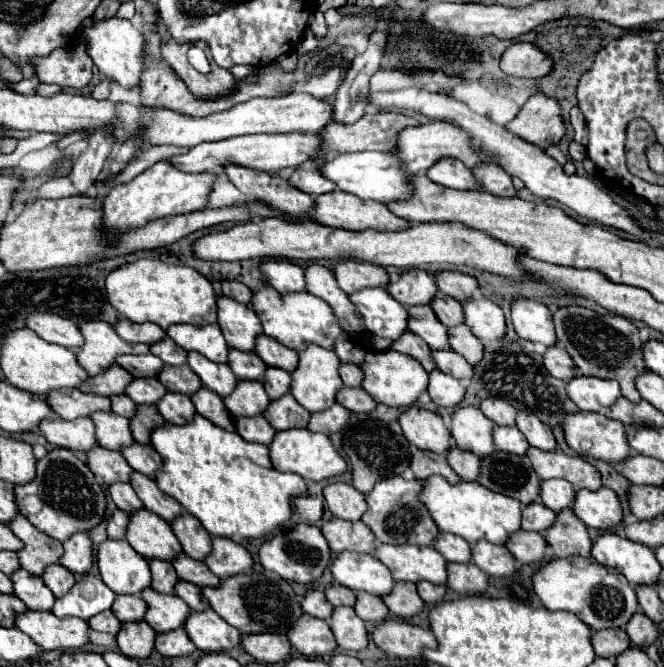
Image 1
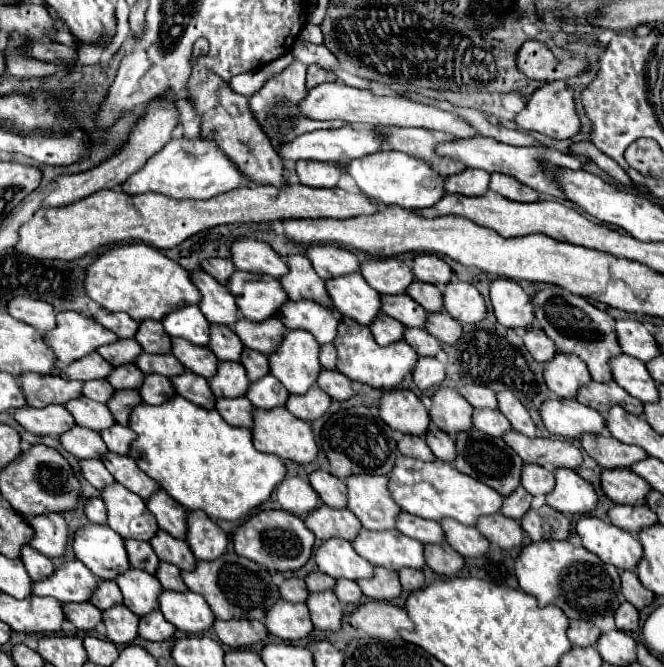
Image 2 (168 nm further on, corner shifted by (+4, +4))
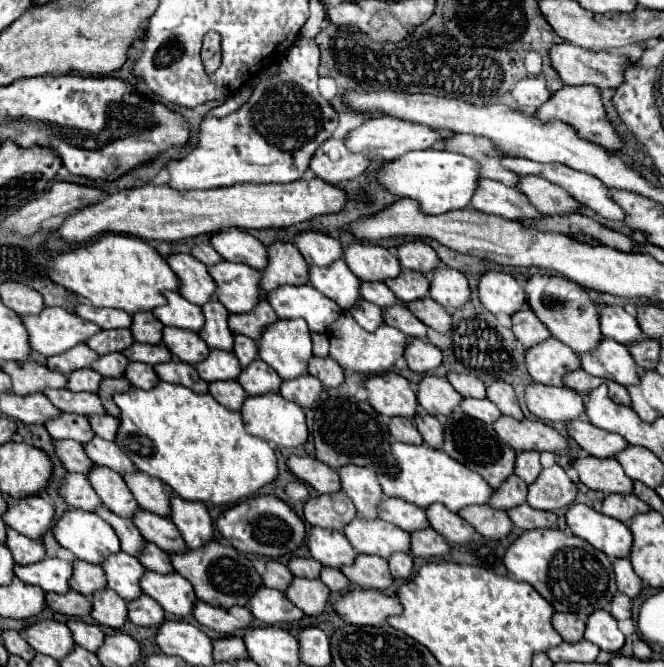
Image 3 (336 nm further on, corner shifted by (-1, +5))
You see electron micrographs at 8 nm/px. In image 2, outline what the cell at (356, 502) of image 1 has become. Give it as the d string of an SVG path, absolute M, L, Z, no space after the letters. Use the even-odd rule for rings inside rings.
M314 471L310 473L310 485L320 495L320 499L334 509L346 509L346 483L334 477L328 471Z

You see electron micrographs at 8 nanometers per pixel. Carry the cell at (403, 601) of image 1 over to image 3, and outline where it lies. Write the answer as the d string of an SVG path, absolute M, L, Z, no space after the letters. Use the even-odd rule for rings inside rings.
M357 554L355 562L351 566L341 566L339 570L353 584L357 584L361 588L385 590L393 582L387 560L379 558L379 556L371 556L371 554Z

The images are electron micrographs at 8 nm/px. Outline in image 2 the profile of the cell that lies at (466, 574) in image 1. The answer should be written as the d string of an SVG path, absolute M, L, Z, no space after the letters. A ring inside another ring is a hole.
M448 543L426 545L426 565L440 577L452 577L464 567L464 557L458 555Z

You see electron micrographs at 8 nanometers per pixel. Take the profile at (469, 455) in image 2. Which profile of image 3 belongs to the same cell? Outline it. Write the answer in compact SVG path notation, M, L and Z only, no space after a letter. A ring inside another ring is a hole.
M455 408L451 412L451 416L445 416L441 418L441 424L443 424L443 448L445 452L461 462L463 466L467 466L469 470L475 470L477 474L483 476L483 480L491 486L491 488L497 488L507 476L513 474L513 466L515 466L515 450L511 446L507 446L497 434L495 430L485 424L485 422L479 422L467 414L463 414L459 408Z

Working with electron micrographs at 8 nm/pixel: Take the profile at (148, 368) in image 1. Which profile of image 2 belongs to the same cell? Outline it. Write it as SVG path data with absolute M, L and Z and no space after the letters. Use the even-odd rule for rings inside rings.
M120 339L112 345L104 345L98 349L98 353L112 363L114 367L126 365L126 363L134 363L134 359L142 353L142 347L138 347L136 339Z

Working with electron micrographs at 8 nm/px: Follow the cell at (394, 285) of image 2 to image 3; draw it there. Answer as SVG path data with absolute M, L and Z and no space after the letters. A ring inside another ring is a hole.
M353 242L343 248L343 260L359 280L383 282L401 272L399 260L383 246L371 242Z

